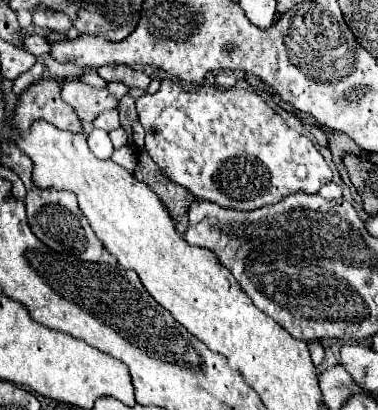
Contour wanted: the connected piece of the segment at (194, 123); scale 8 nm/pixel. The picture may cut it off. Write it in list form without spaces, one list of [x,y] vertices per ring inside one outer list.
[[[161,79],[159,91],[155,95],[139,97],[135,105],[145,129],[145,149],[151,159],[171,181],[183,185],[199,199],[237,211],[251,211],[273,205],[297,191],[317,193],[321,185],[331,181],[331,167],[313,141],[293,131],[283,117],[253,91],[235,87],[221,89],[217,85],[181,85],[171,79]]]

